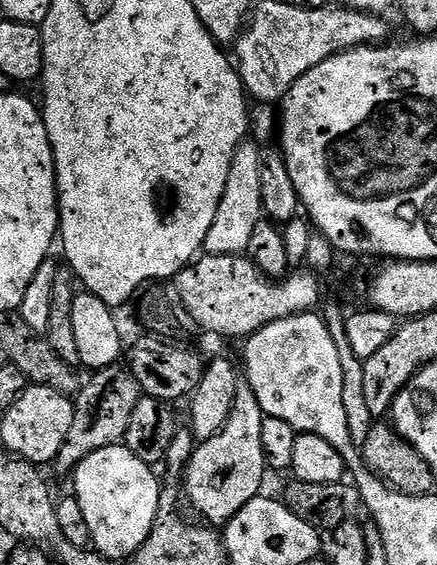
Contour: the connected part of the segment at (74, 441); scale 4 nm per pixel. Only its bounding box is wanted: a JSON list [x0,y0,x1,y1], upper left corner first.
[51,365,143,476]

